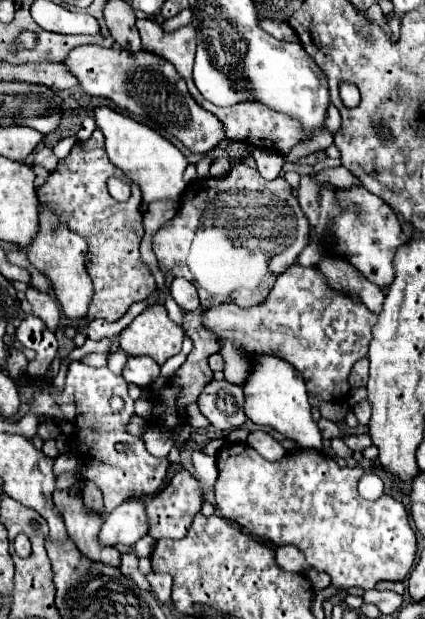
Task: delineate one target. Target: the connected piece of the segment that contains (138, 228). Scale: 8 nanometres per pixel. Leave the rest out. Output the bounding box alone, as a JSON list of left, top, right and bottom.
[38,129,156,323]

